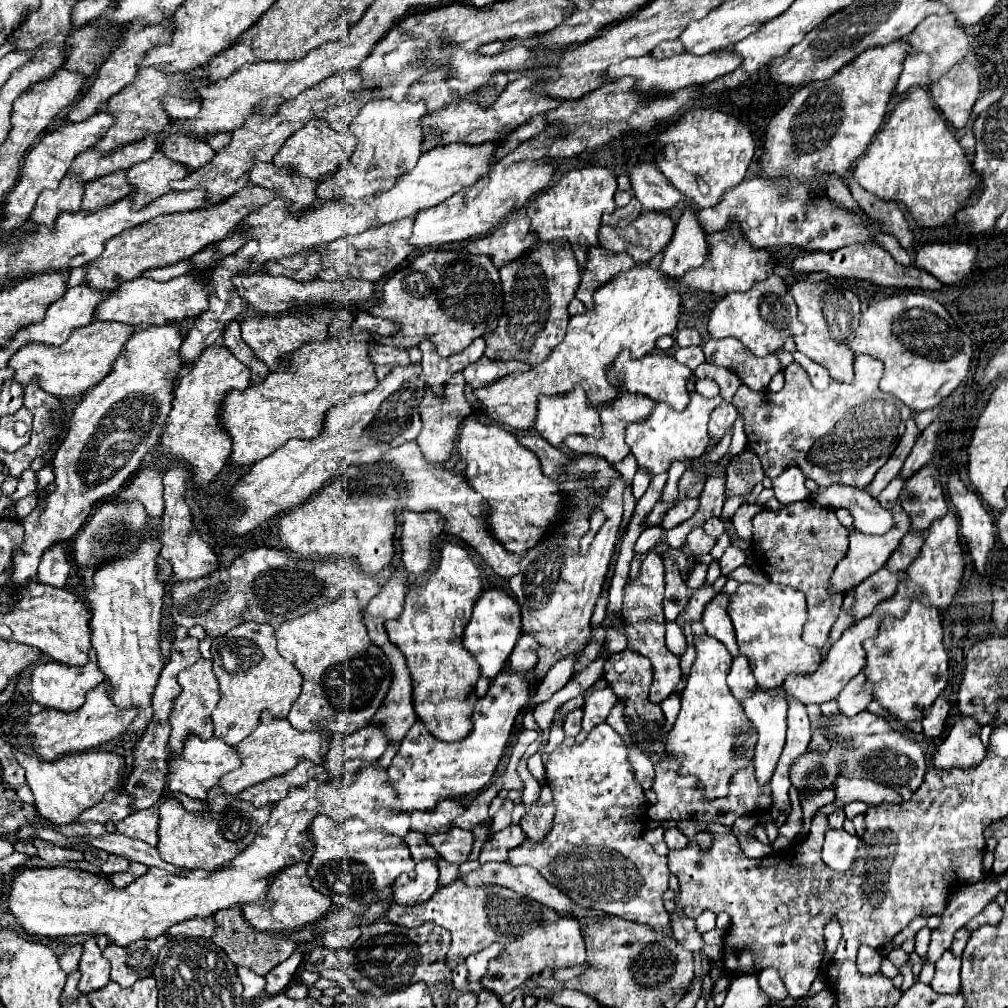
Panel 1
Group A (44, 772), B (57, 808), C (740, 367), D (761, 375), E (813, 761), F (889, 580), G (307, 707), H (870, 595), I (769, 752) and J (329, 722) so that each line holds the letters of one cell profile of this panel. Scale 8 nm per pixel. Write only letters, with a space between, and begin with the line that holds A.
A B
C D
E
F H
G J
I

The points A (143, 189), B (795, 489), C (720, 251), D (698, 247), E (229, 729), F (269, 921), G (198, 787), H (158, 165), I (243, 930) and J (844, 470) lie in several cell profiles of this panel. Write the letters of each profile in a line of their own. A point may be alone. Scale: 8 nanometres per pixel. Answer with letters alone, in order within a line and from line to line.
A H
B
C
D
E
F
G
I
J

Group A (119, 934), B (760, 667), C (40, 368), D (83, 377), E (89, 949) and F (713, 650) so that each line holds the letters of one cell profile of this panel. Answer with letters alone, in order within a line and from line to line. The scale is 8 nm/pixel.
A
B
C D
E
F

